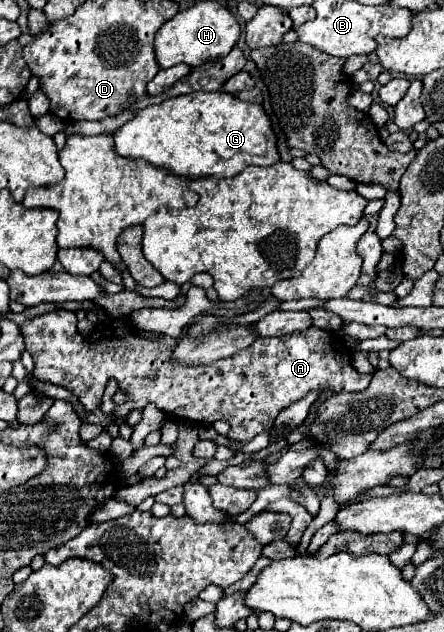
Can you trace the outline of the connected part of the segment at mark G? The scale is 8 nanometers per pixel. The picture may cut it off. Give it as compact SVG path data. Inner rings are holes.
M191 92L187 96L175 96L161 104L151 104L139 114L117 128L113 132L113 144L117 144L117 154L123 158L135 158L135 160L147 160L149 164L157 168L165 168L173 172L175 176L183 176L189 180L205 178L205 176L235 176L243 168L255 164L255 166L269 166L279 160L277 148L275 148L275 134L271 130L271 122L263 108L259 104L243 102L227 92Z

